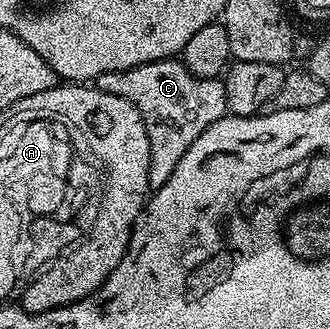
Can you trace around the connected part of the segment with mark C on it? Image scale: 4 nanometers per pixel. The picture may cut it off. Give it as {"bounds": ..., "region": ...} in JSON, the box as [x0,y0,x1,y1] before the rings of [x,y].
{"bounds":[94,58,229,190],"region":[[[180,58],[155,60],[130,70],[107,72],[96,79],[94,86],[106,94],[126,98],[126,102],[133,104],[142,116],[146,138],[150,138],[148,187],[152,190],[166,186],[166,178],[174,174],[174,166],[182,162],[182,154],[194,146],[198,134],[202,134],[206,126],[214,126],[214,122],[229,115],[223,79],[198,78],[190,74]]]}

